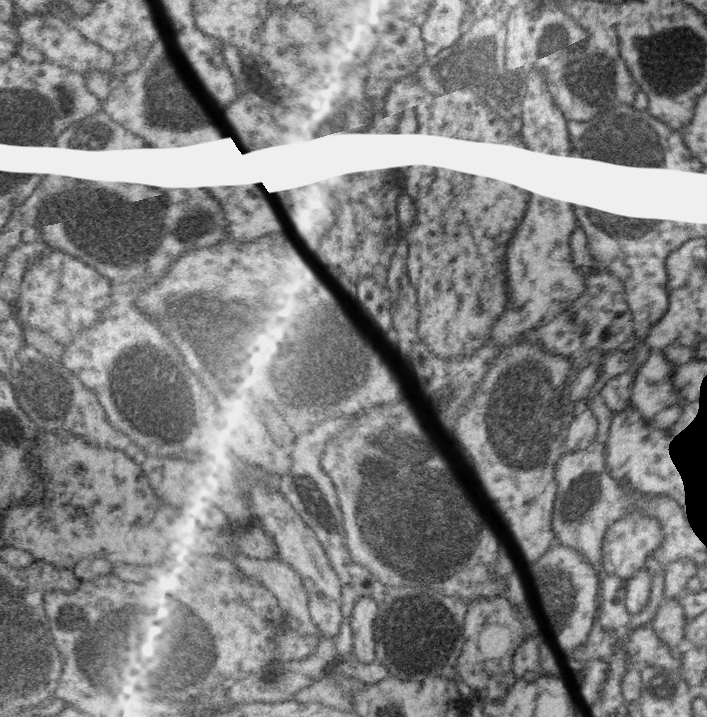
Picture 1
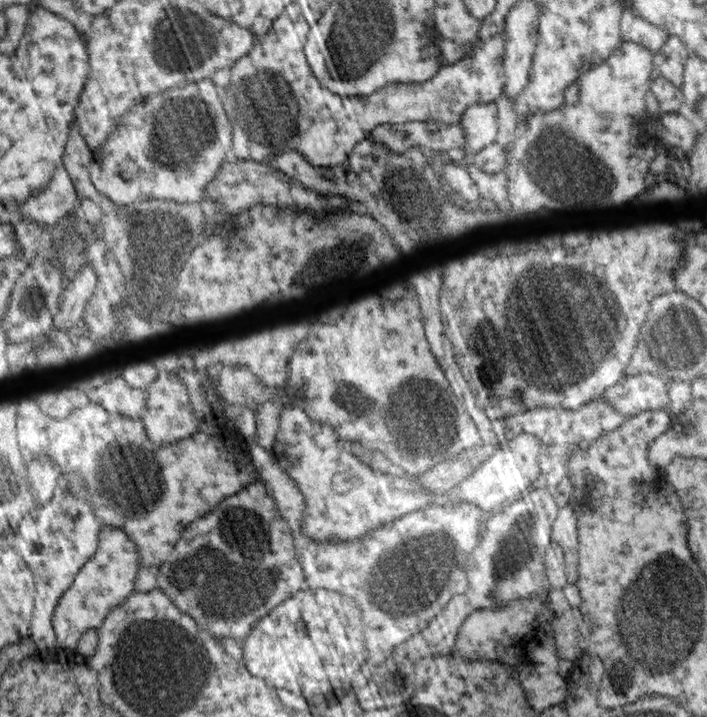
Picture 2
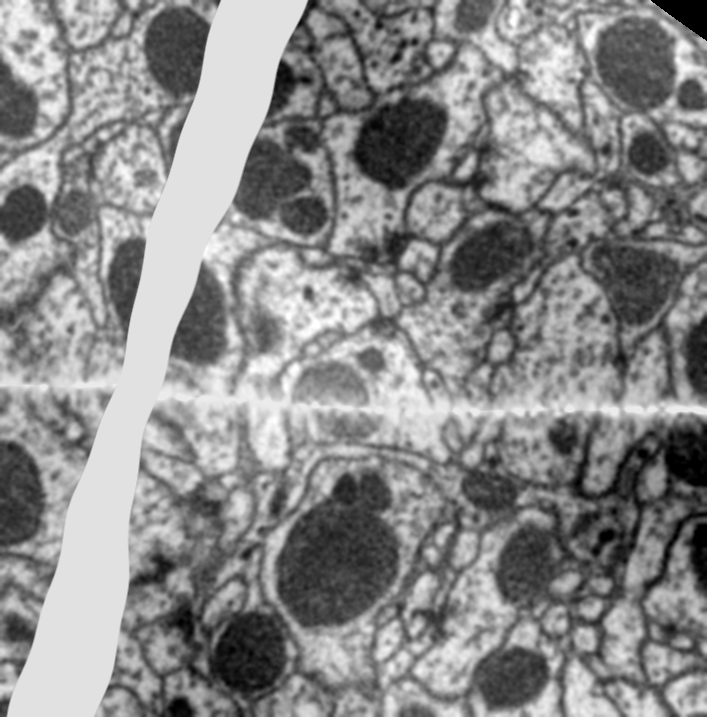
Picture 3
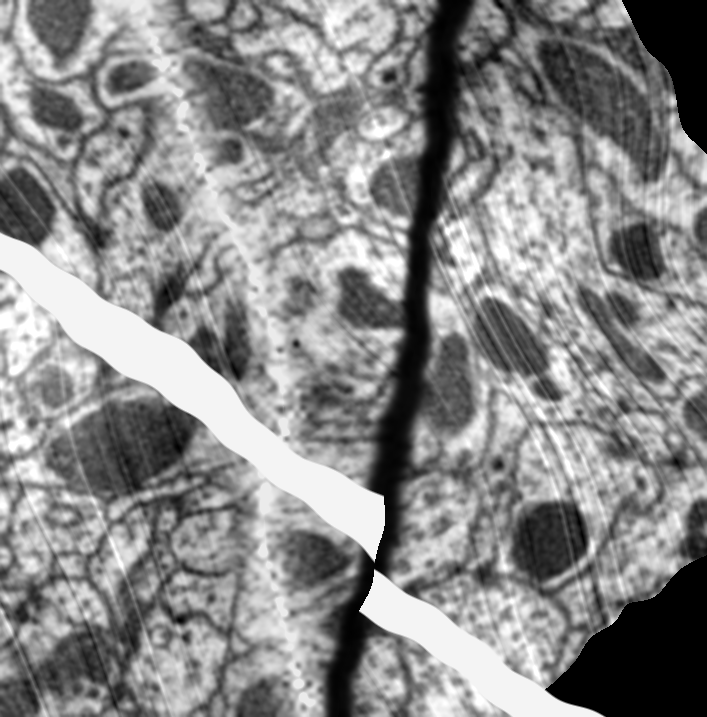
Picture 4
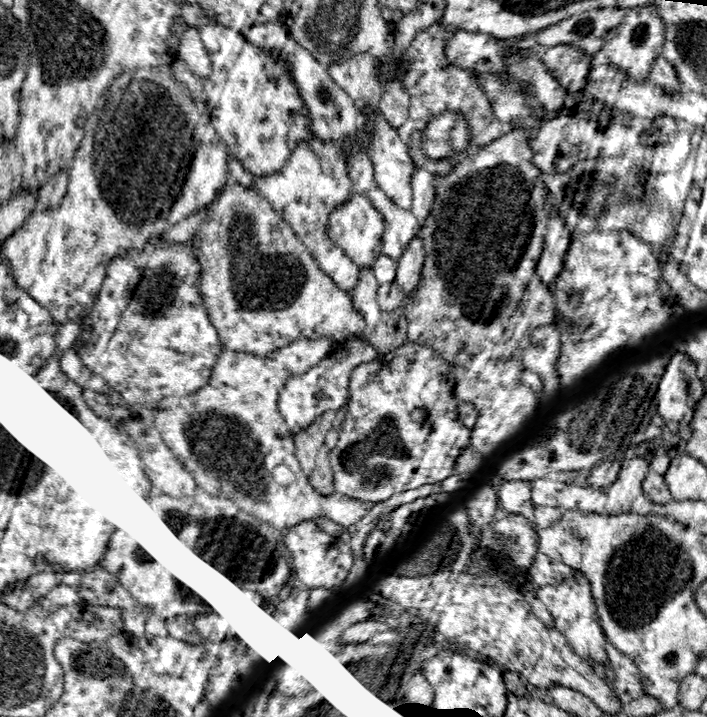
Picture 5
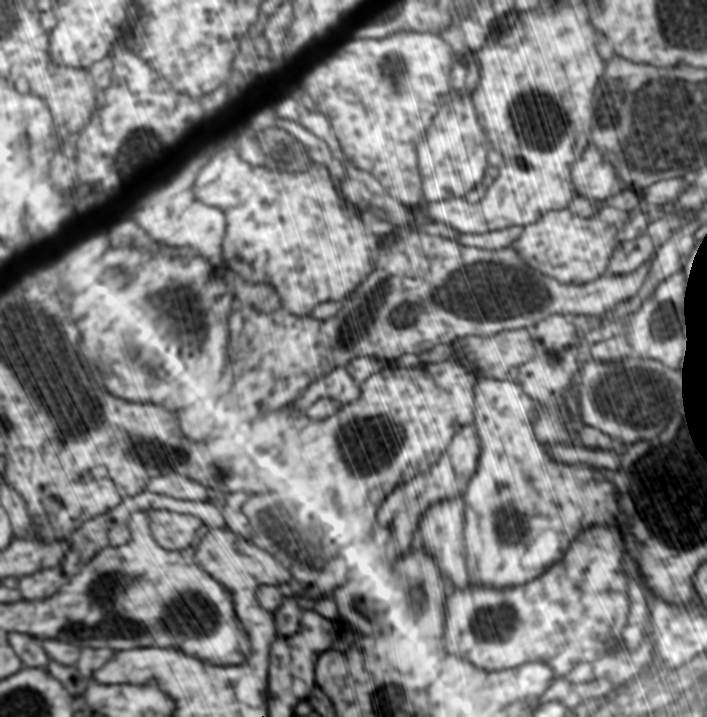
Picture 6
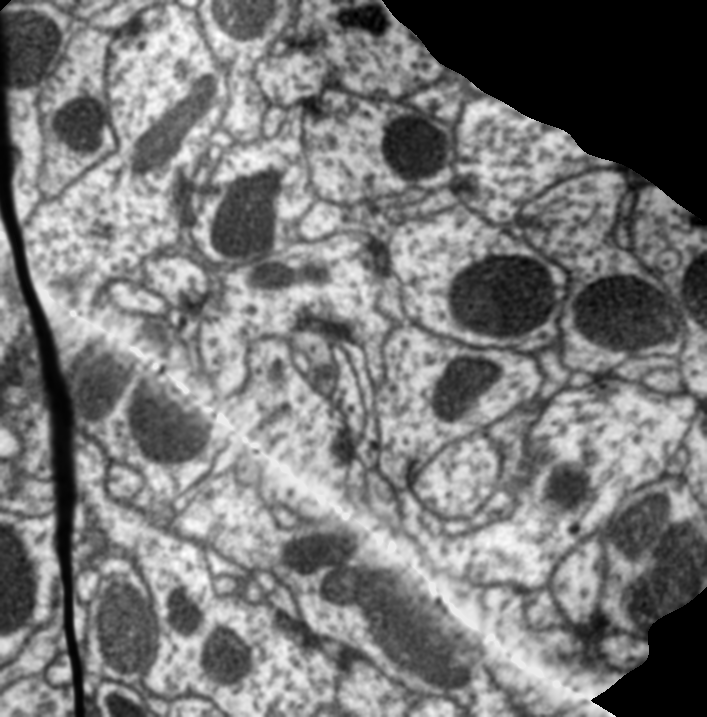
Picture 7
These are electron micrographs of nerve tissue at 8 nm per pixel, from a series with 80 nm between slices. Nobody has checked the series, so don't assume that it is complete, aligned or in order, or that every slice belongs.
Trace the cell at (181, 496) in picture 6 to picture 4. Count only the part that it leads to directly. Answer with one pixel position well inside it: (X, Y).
(386, 74)

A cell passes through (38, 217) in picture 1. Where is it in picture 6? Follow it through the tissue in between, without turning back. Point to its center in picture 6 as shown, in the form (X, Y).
(373, 97)

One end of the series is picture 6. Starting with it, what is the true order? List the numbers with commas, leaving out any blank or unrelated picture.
6, 7, 4, 5, 2, 3, 1

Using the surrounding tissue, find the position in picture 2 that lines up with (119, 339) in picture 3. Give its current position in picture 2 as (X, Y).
(466, 576)

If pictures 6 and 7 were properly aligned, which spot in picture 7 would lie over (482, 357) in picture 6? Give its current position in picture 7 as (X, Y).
(357, 682)

